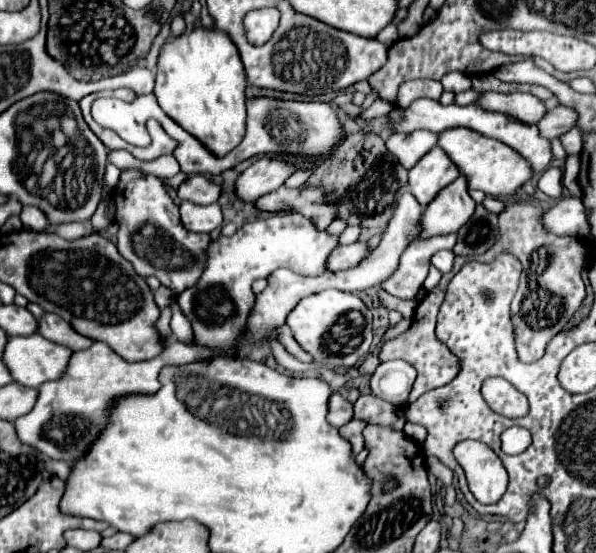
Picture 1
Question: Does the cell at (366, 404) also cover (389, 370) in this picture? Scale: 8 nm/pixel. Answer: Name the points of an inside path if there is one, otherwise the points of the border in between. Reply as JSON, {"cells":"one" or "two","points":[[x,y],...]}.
{"cells":"two","points":[[372,392],[378,398],[385,399],[393,407],[404,410]]}

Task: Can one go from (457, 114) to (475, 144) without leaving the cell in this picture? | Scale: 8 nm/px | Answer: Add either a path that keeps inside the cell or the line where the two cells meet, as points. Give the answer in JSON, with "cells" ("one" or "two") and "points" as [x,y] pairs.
{"cells":"two","points":[[439,134],[440,132],[447,131],[447,129],[459,127],[472,129],[485,137],[497,139],[497,141],[512,147],[527,161]]}

